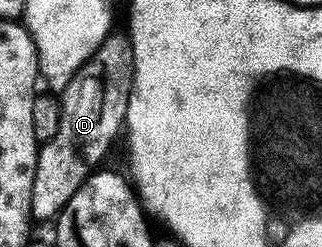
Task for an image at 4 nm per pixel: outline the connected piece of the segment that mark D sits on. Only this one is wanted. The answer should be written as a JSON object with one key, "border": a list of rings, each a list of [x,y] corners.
{"border":[[[112,35],[103,41],[95,52],[75,73],[73,80],[61,90],[61,127],[51,141],[44,141],[39,146],[39,158],[33,175],[33,195],[31,196],[31,216],[36,222],[58,218],[59,212],[73,199],[77,187],[85,183],[90,173],[96,172],[104,164],[103,156],[111,149],[115,136],[120,136],[127,119],[127,104],[131,94],[131,77],[135,74],[135,60],[130,40],[126,36]]]}

